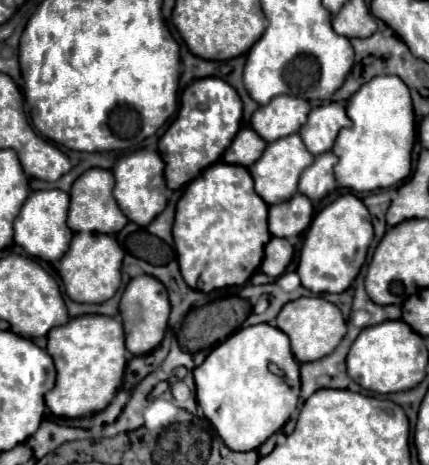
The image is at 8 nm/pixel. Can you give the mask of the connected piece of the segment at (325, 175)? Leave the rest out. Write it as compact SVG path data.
M324 152L324 154L316 156L314 164L302 172L298 190L304 192L312 200L324 198L328 192L332 192L336 188L336 178L332 176L334 164L336 164L334 152Z

